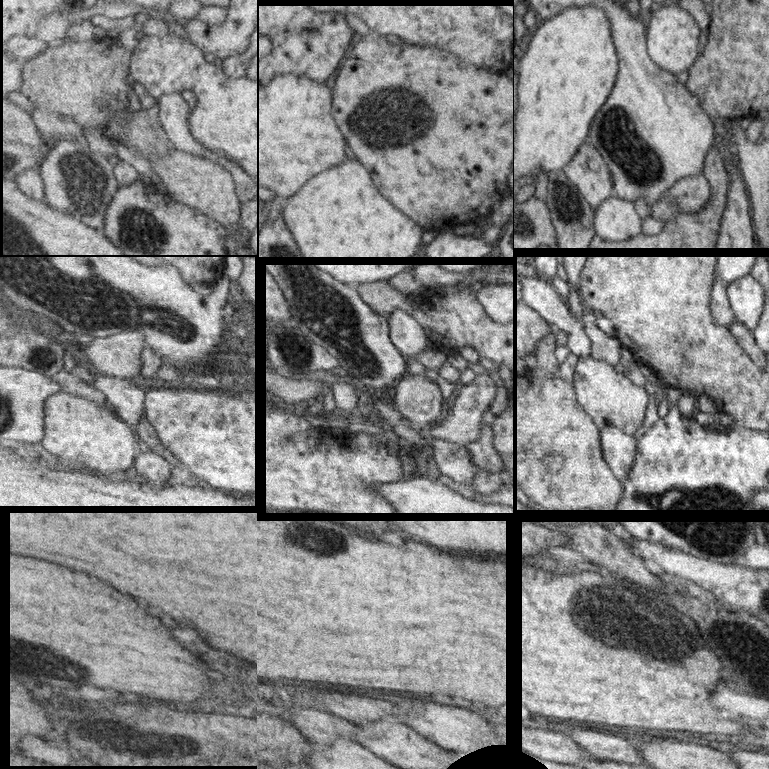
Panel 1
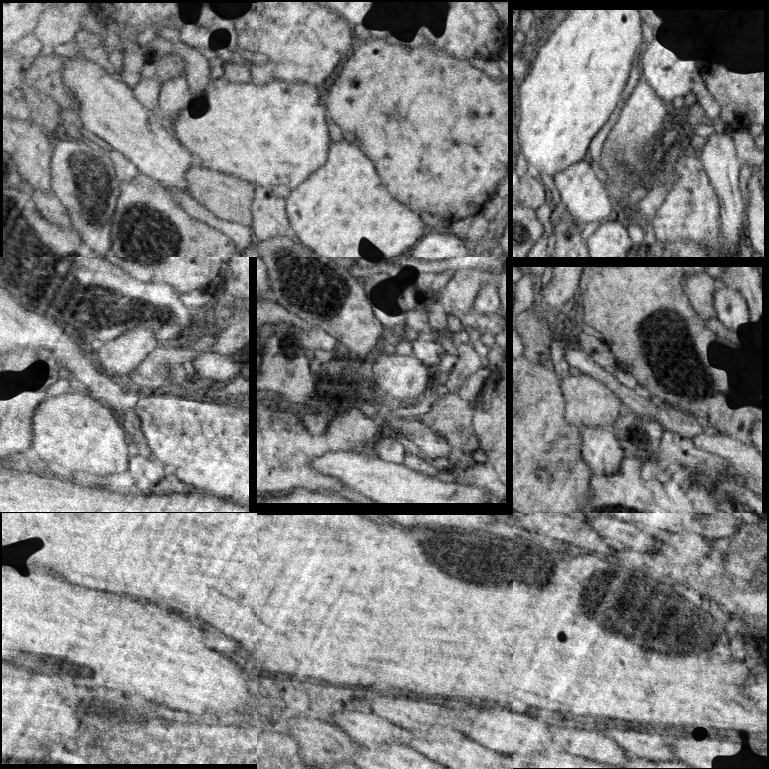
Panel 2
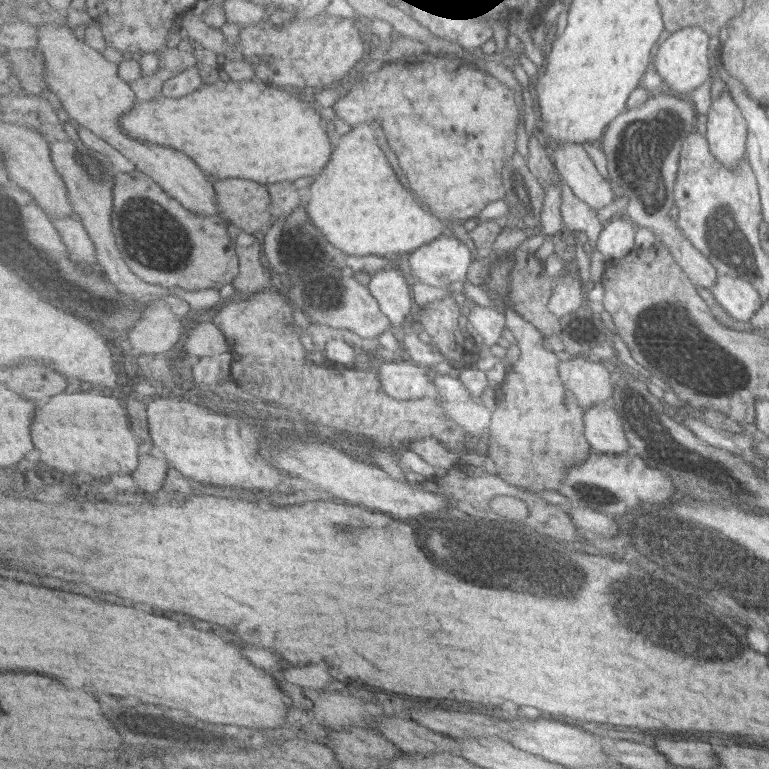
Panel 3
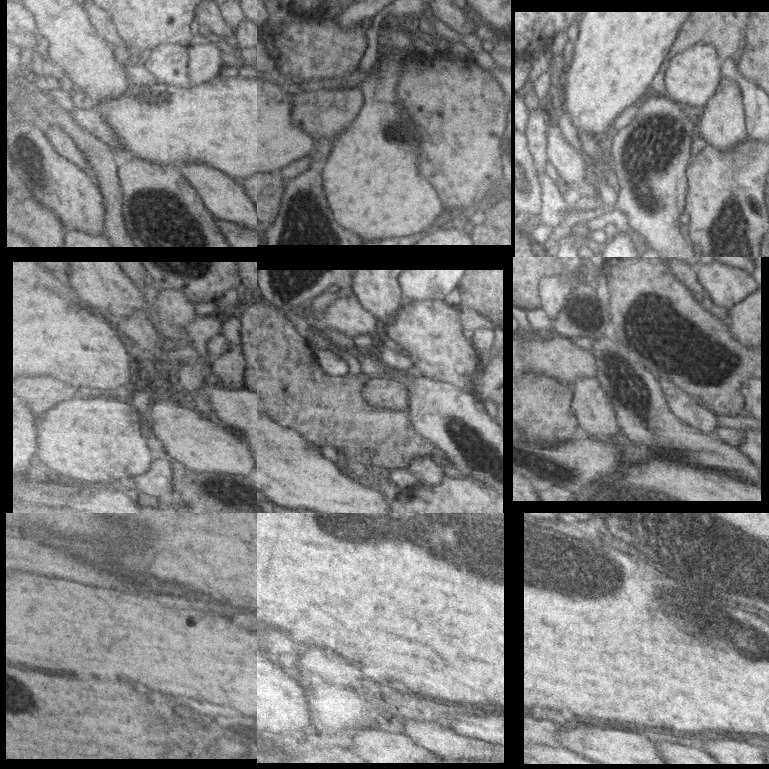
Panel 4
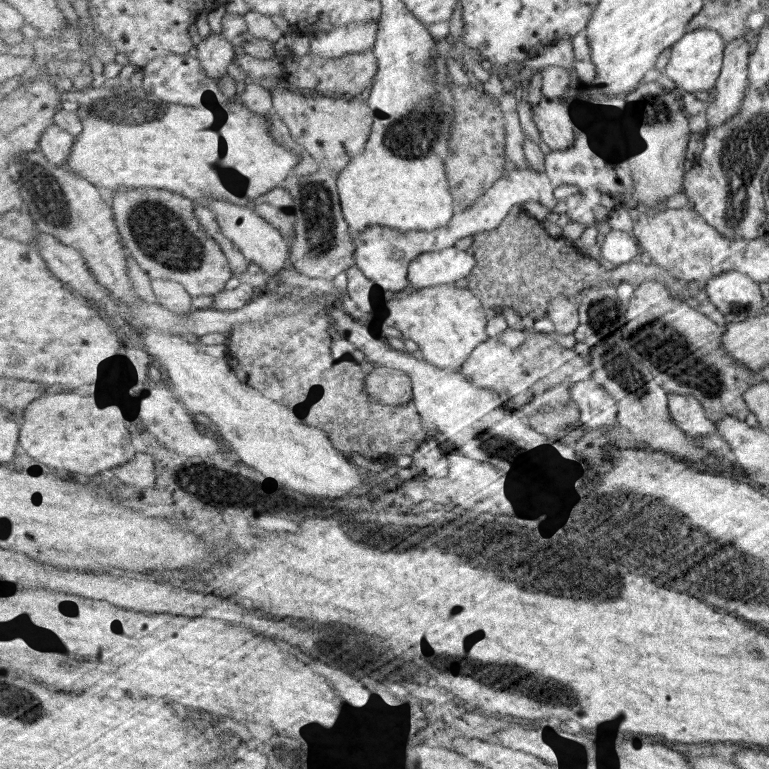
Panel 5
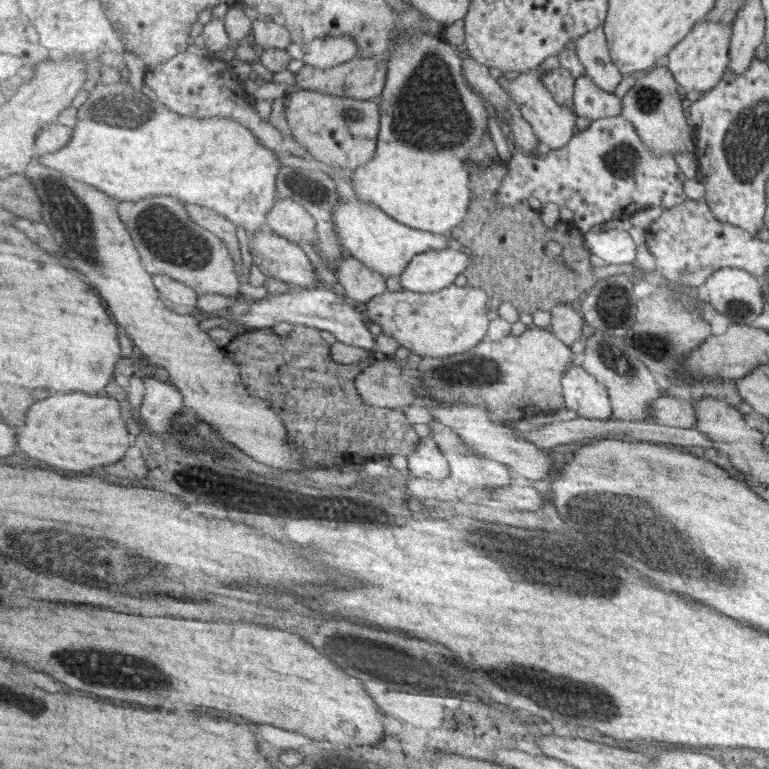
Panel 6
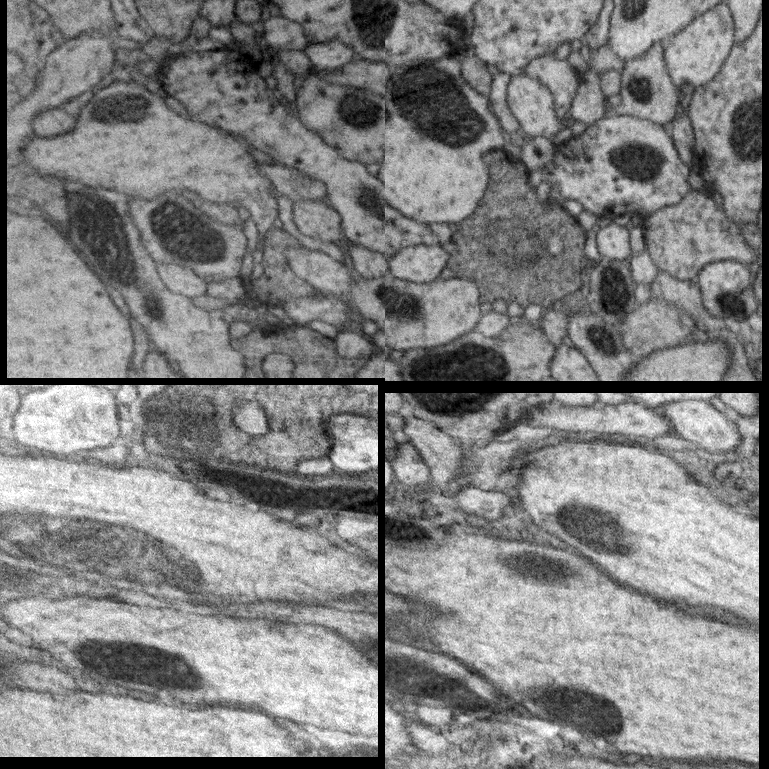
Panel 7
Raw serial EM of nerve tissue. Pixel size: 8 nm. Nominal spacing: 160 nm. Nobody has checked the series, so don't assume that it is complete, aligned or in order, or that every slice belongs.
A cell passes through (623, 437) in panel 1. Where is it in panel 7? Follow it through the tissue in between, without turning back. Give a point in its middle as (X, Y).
(574, 371)

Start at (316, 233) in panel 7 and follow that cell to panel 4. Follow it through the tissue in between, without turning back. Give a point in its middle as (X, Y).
(265, 191)

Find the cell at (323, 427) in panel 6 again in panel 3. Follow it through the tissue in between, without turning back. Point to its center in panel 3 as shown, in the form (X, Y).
(270, 362)

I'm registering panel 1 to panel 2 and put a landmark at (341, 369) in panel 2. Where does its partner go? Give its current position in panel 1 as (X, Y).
(357, 388)

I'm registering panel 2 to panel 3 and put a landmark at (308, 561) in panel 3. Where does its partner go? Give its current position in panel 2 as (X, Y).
(308, 563)

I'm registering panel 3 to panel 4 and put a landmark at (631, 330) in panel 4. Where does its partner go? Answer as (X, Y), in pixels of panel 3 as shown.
(640, 343)

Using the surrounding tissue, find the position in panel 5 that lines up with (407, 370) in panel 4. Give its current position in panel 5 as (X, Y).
(417, 357)

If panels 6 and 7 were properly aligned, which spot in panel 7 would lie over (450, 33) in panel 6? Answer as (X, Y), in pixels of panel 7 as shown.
(443, 29)

